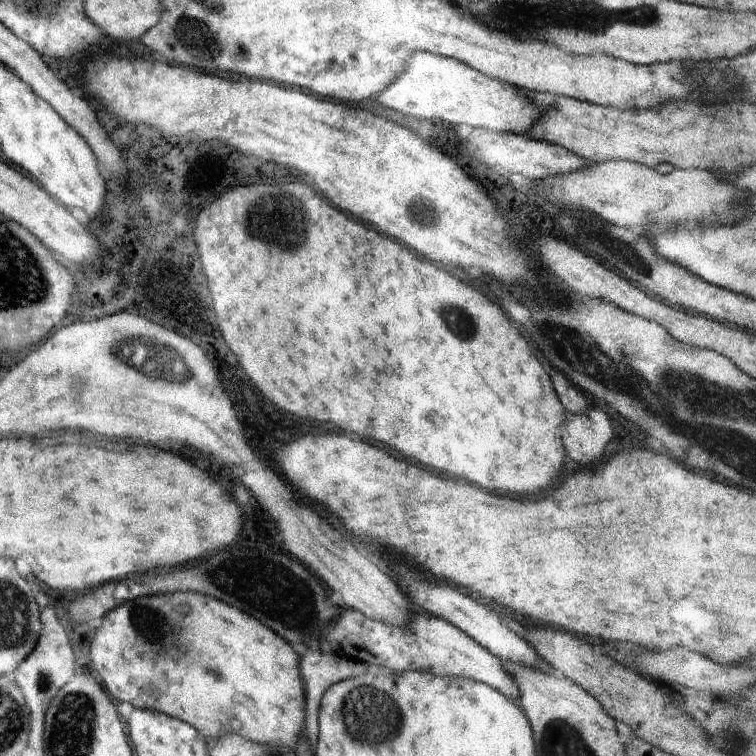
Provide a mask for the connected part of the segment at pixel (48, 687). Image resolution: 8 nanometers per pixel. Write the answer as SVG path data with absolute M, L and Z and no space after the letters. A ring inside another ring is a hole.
M50 604L45 606L42 610L42 626L46 626L46 630L42 630L38 648L26 657L18 670L14 670L14 678L18 678L18 686L22 686L22 694L26 694L26 702L30 702L30 712L34 714L29 743L36 750L44 750L44 714L48 710L48 704L52 702L56 692L74 676L74 652L62 624L56 617L54 607Z

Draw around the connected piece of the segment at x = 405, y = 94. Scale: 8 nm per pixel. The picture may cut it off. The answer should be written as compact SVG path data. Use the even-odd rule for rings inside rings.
M428 52L412 54L404 70L404 78L399 76L378 96L380 104L416 118L434 118L454 129L473 127L492 132L514 132L527 134L537 124L541 116L538 106L530 102L527 94L518 92L510 84L488 78L482 72L458 62L454 58L434 56Z

